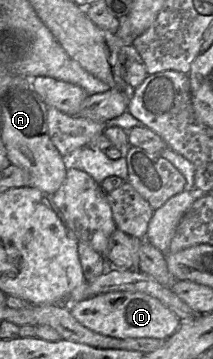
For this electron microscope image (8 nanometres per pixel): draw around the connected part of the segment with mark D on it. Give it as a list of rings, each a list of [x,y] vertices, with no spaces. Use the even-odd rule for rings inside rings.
[[[109,292],[69,305],[72,316],[86,328],[104,336],[118,339],[167,339],[181,324],[175,313],[158,299],[142,292]]]

